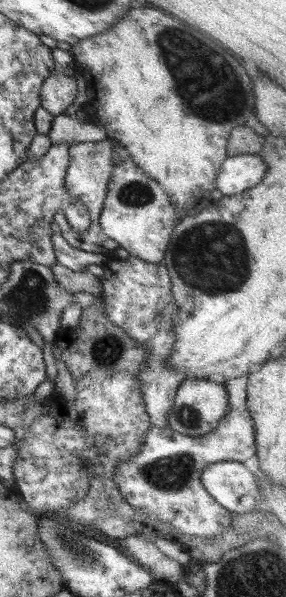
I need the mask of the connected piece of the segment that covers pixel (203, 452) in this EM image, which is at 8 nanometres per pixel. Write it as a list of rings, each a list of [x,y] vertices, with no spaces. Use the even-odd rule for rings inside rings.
[[[231,407],[213,431],[197,437],[183,435],[169,427],[157,429],[157,427],[149,425],[145,439],[141,441],[141,447],[137,447],[137,455],[133,455],[133,459],[125,459],[113,471],[114,475],[111,479],[118,486],[126,503],[136,509],[156,515],[162,522],[173,526],[173,539],[201,537],[201,539],[207,540],[223,531],[230,533],[232,521],[230,512],[216,503],[204,489],[200,481],[202,471],[212,463],[239,462],[243,464],[246,459],[255,454],[255,430],[253,430],[253,418],[251,418],[249,410],[241,413],[239,409]]]

